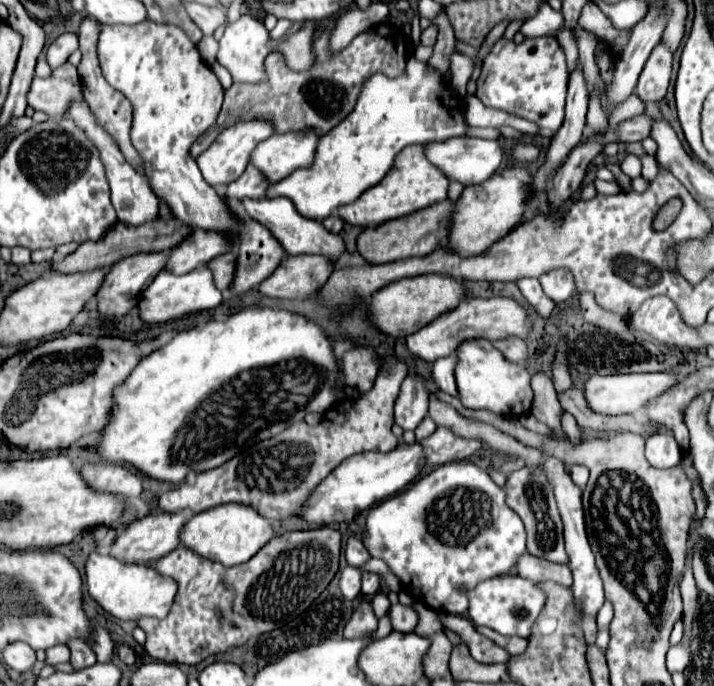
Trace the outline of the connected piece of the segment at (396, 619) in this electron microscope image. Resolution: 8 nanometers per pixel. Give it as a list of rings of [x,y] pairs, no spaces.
[[[393,605],[389,609],[389,617],[391,617],[395,631],[413,631],[419,621],[417,611],[413,607],[405,607],[405,605]]]

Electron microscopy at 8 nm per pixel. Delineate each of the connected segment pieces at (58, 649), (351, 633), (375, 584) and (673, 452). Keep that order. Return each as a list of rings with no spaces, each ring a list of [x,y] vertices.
[[[55,645],[55,647],[47,649],[47,663],[49,665],[63,663],[63,661],[69,661],[69,649],[67,649],[67,645]]]
[[[363,601],[355,613],[351,615],[349,623],[345,625],[345,631],[343,631],[343,637],[345,639],[361,639],[365,637],[365,633],[375,633],[377,631],[377,617],[373,613],[373,607],[371,607],[371,601]]]
[[[363,571],[363,587],[361,587],[361,593],[365,597],[373,597],[379,591],[379,585],[381,585],[381,577],[377,573]]]
[[[659,433],[659,435],[647,437],[645,457],[651,465],[659,469],[669,469],[669,467],[675,467],[683,459],[683,453],[671,433]]]

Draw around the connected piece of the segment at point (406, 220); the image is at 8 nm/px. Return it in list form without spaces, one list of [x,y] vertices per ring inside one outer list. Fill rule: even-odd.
[[[445,199],[441,203],[435,203],[427,209],[421,209],[417,213],[391,219],[375,229],[367,227],[357,237],[357,251],[369,265],[381,265],[381,263],[393,263],[409,257],[423,257],[431,251],[435,251],[443,241],[449,227],[449,209],[453,207],[453,201]]]

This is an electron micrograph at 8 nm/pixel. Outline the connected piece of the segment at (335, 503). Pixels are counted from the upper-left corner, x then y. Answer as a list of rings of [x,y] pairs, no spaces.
[[[419,443],[413,445],[397,445],[389,453],[357,453],[347,457],[347,461],[339,463],[311,493],[311,497],[303,503],[299,517],[315,525],[329,523],[349,523],[357,513],[369,509],[371,505],[395,495],[401,491],[415,475],[423,469],[423,449]]]

